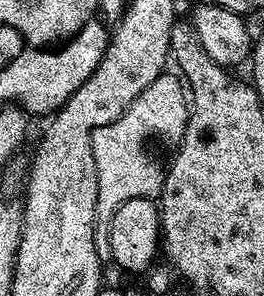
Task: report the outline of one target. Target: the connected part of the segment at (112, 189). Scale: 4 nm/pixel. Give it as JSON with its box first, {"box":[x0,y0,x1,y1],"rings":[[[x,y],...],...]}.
{"box":[92,71,190,259],"rings":[[[164,71],[132,103],[128,103],[128,111],[120,115],[112,123],[104,127],[96,127],[92,131],[92,159],[96,159],[96,183],[98,184],[98,202],[96,211],[98,221],[94,224],[94,238],[96,251],[103,259],[110,255],[110,220],[112,215],[128,199],[148,197],[157,198],[162,192],[164,180],[163,166],[154,162],[152,154],[146,150],[146,144],[153,137],[167,141],[170,147],[177,146],[182,140],[186,124],[190,118],[190,105],[188,104],[188,89],[183,78],[177,72]]]}

